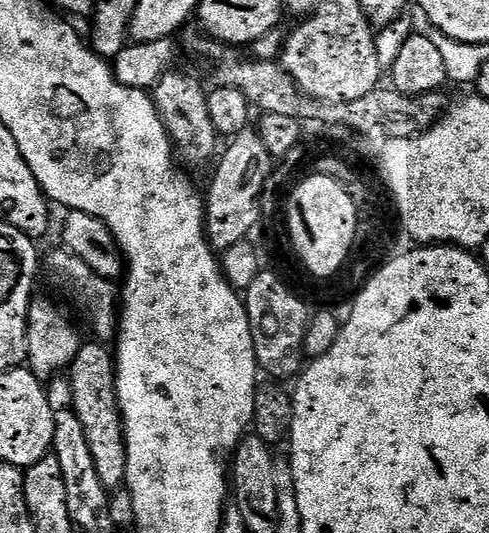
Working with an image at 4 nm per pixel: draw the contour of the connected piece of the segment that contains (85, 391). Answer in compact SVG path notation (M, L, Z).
M83 344L68 370L68 380L74 396L74 410L84 427L96 471L100 474L100 483L113 491L126 484L126 430L122 428L122 409L118 405L118 366L115 354L111 350L109 353L105 344L95 344Z

